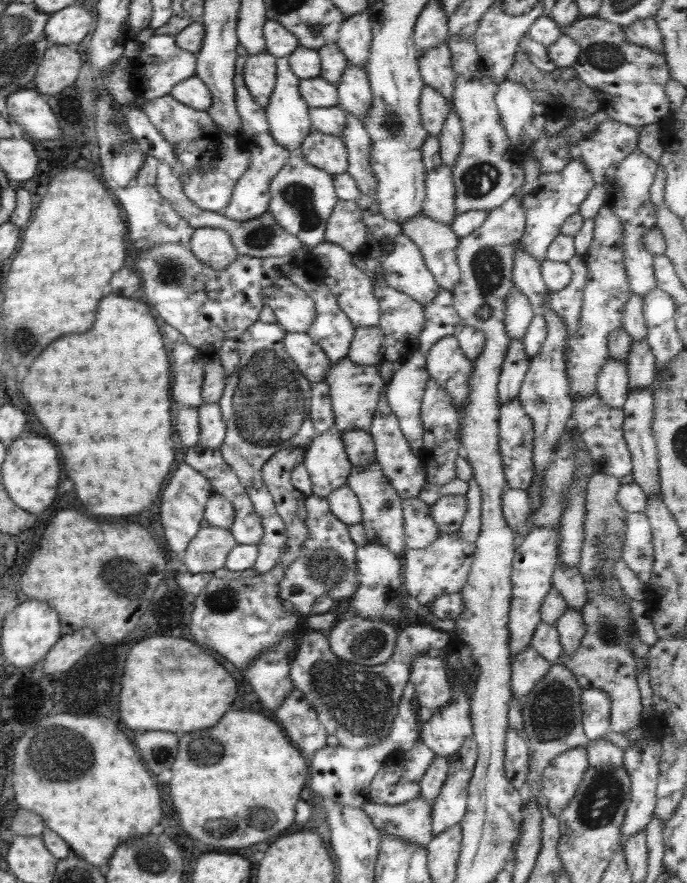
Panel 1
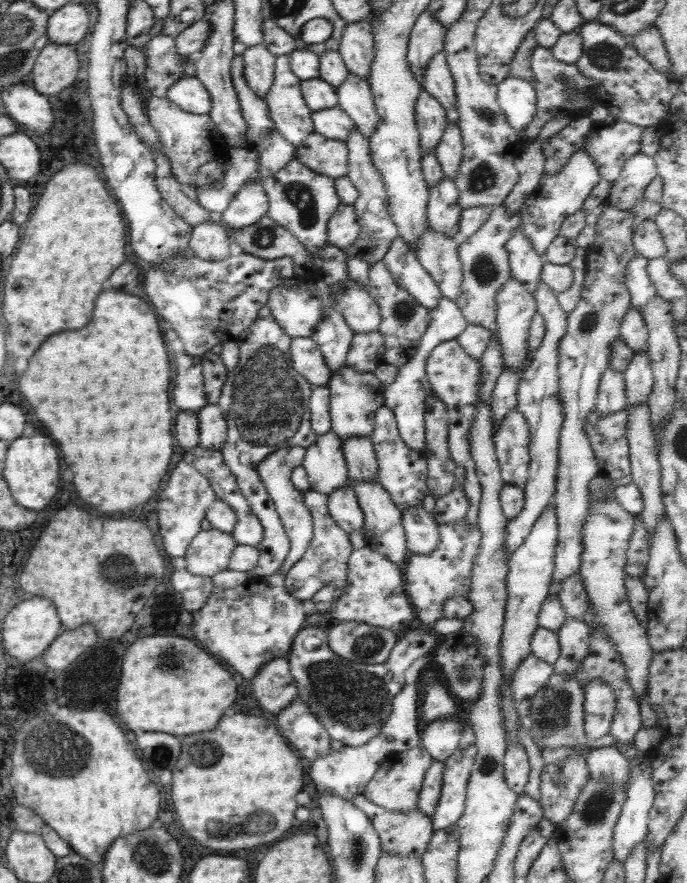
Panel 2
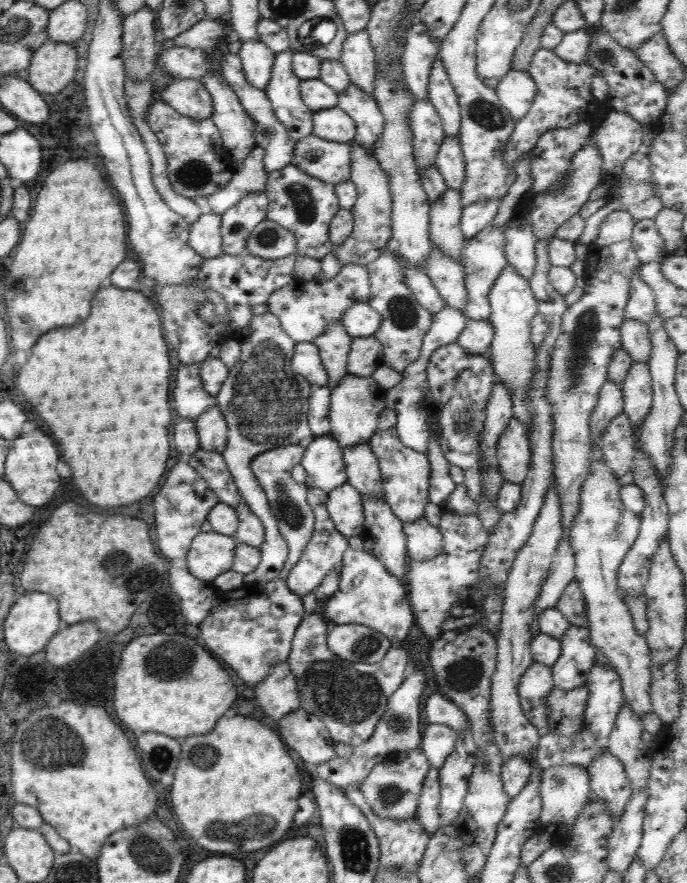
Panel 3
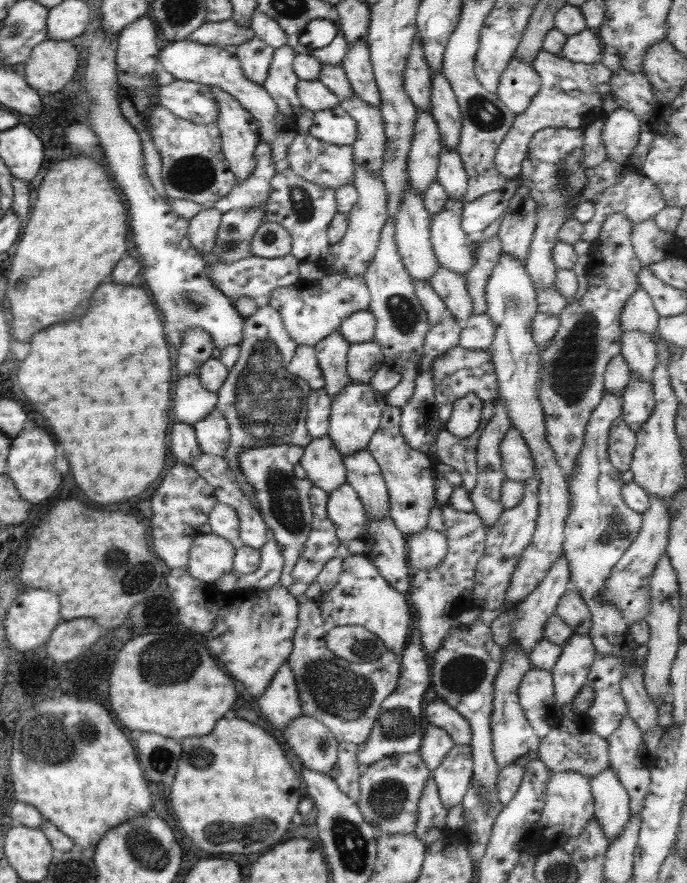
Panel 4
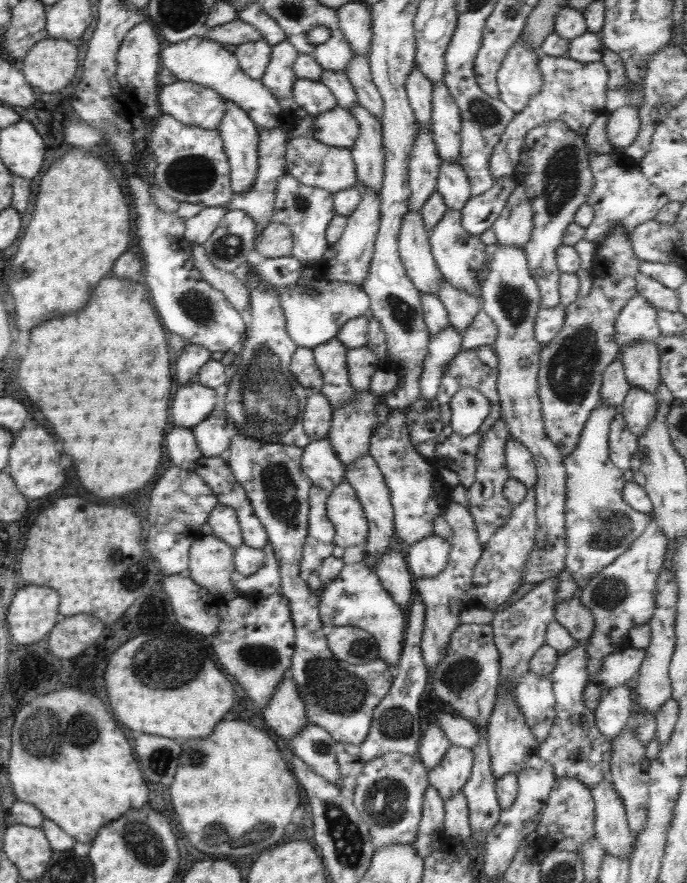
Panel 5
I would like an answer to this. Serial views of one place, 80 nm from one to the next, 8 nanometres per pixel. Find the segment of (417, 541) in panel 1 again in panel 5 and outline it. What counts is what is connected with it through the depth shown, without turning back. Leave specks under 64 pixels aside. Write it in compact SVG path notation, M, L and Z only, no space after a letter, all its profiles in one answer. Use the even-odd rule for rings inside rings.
M431 534L414 544L405 546L405 559L414 579L434 578L445 569L451 543Z

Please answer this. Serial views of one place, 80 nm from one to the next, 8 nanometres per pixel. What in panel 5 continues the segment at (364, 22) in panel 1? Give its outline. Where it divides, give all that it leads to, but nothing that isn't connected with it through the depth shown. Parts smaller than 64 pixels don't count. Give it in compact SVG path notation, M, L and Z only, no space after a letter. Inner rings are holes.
M353 55L344 71L354 87L358 105L381 121L383 98L373 83L368 55Z

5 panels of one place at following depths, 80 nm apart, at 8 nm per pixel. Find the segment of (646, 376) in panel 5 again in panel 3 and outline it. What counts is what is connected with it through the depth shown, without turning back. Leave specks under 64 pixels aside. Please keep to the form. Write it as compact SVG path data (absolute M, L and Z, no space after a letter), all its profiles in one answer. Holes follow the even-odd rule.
M625 320L621 326L621 348L635 362L646 362L651 353L648 327L639 320Z

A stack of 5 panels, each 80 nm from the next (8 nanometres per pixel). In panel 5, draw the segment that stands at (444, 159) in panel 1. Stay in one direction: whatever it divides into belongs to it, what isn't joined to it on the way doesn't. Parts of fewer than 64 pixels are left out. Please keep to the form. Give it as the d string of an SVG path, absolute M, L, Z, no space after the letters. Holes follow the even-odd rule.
M451 160L441 161L436 190L442 195L448 208L461 210L471 197L469 178L460 163Z

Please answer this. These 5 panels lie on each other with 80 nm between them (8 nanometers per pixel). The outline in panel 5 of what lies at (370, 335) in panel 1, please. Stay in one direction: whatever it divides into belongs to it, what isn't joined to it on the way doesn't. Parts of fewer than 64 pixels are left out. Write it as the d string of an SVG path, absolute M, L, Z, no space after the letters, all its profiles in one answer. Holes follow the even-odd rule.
M369 346L347 349L347 369L350 384L355 390L367 390L370 386L372 375L383 367L378 357Z

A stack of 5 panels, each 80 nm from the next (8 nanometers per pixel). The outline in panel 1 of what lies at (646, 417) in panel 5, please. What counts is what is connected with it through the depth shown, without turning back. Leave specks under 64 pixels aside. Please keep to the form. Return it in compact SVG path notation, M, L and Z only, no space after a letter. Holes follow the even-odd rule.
M646 339L634 340L627 358L628 388L651 387L657 374L655 356Z

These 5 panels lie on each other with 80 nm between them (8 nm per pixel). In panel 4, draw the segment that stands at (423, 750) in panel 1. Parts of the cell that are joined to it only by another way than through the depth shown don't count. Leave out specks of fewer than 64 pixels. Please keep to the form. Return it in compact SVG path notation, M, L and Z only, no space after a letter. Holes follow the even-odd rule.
M419 752L393 754L369 764L359 778L357 806L365 821L387 834L410 834L417 825L418 803L431 770Z

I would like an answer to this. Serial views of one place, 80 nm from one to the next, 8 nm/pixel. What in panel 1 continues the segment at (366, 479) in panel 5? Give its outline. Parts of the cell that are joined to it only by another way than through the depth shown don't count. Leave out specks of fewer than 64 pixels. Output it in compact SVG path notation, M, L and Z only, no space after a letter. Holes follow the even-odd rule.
M353 428L342 431L341 437L352 468L362 469L377 462L374 441L369 432Z

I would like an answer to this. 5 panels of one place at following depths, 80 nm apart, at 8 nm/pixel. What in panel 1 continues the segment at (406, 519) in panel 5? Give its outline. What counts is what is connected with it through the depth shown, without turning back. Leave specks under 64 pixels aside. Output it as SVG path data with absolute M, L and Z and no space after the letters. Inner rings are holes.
M390 379L385 381L385 388L383 388L382 395L378 401L369 433L374 441L376 461L382 467L382 473L386 475L386 479L390 481L390 485L394 487L394 490L398 491L398 497L404 500L406 498L418 497L427 479L423 462L419 456L414 455L413 451L410 451L408 441L399 427L397 416L388 406L388 400L385 399L385 390L389 382Z

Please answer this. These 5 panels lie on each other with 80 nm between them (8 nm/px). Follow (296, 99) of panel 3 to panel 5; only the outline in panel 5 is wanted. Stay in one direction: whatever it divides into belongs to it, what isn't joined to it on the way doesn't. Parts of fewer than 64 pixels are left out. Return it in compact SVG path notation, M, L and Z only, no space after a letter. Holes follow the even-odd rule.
M287 39L273 46L272 55L261 81L277 98L282 109L299 112L298 117L302 120L310 115L305 111L299 111L292 94L293 84L297 79L293 71L293 64L298 57L299 53L294 50Z

